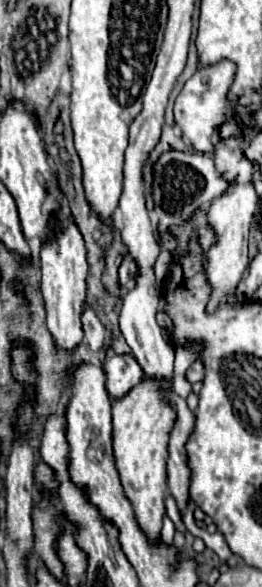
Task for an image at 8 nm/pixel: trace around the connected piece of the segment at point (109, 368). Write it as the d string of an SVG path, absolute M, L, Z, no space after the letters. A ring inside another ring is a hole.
M114 354L104 362L106 374L106 392L112 402L124 398L136 384L142 382L142 368L132 356Z

